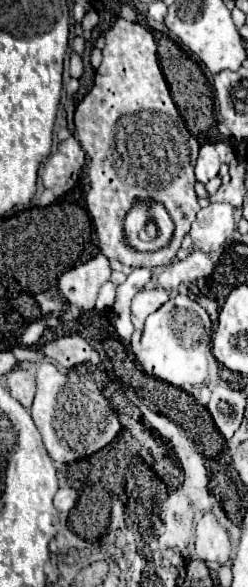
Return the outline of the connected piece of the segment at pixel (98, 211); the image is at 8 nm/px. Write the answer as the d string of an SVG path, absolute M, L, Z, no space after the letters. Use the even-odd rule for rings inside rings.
M118 19L104 37L104 59L96 69L94 87L78 103L74 113L76 137L90 157L87 210L96 227L100 251L108 259L118 259L128 267L164 267L176 259L176 251L200 211L198 195L194 191L194 165L200 145L190 137L186 123L170 97L158 65L152 33L140 23ZM138 201L160 201L176 225L174 239L162 251L140 253L124 239L122 221Z

